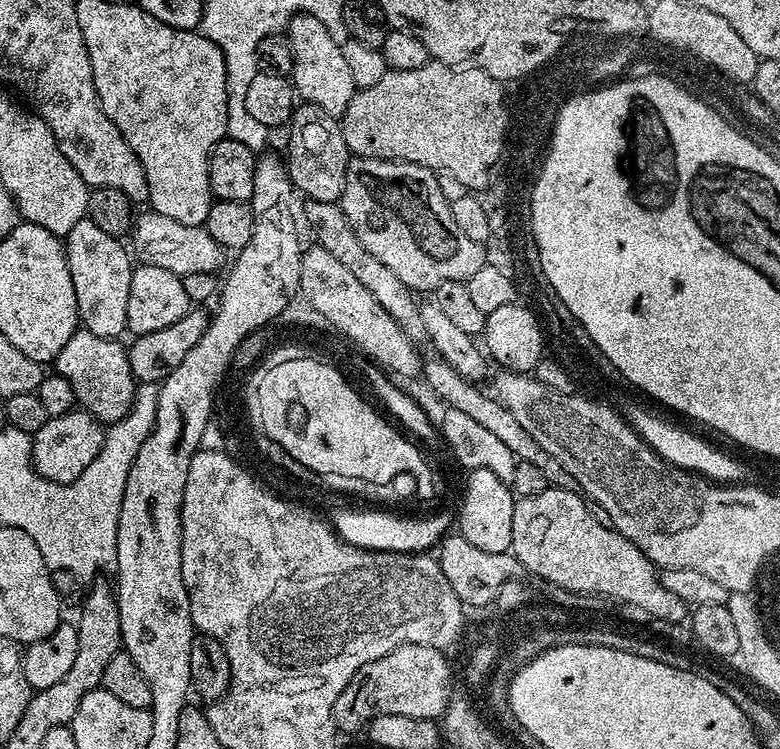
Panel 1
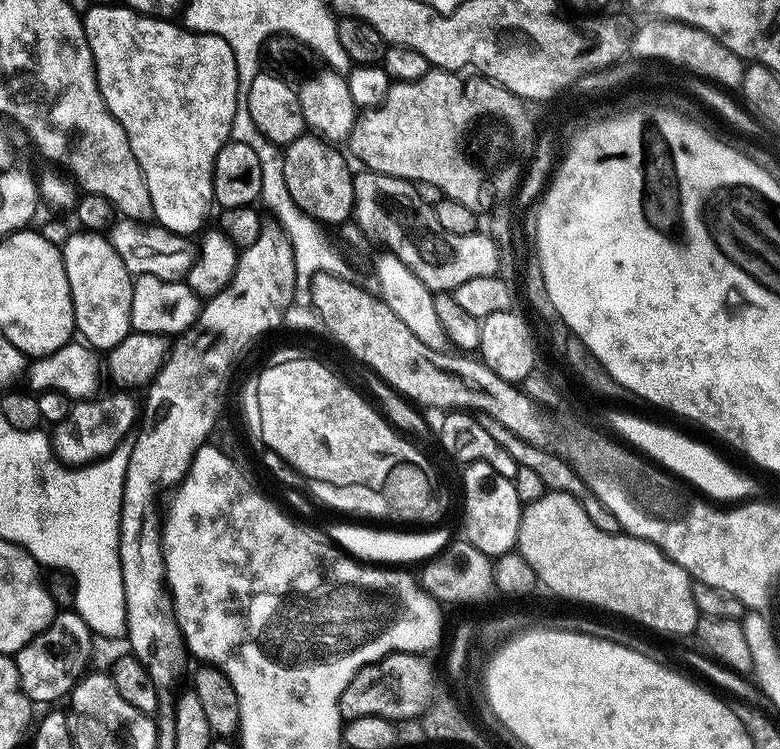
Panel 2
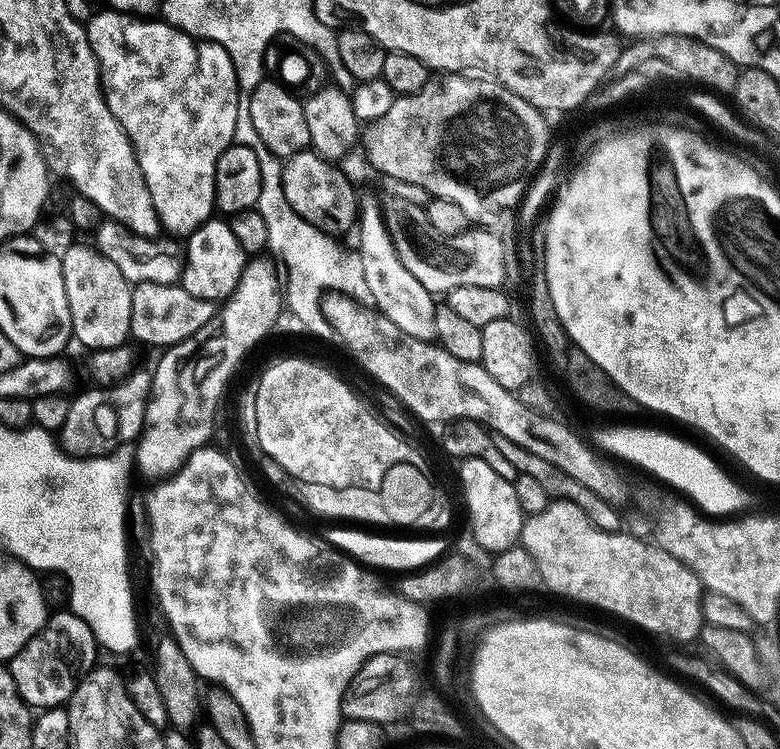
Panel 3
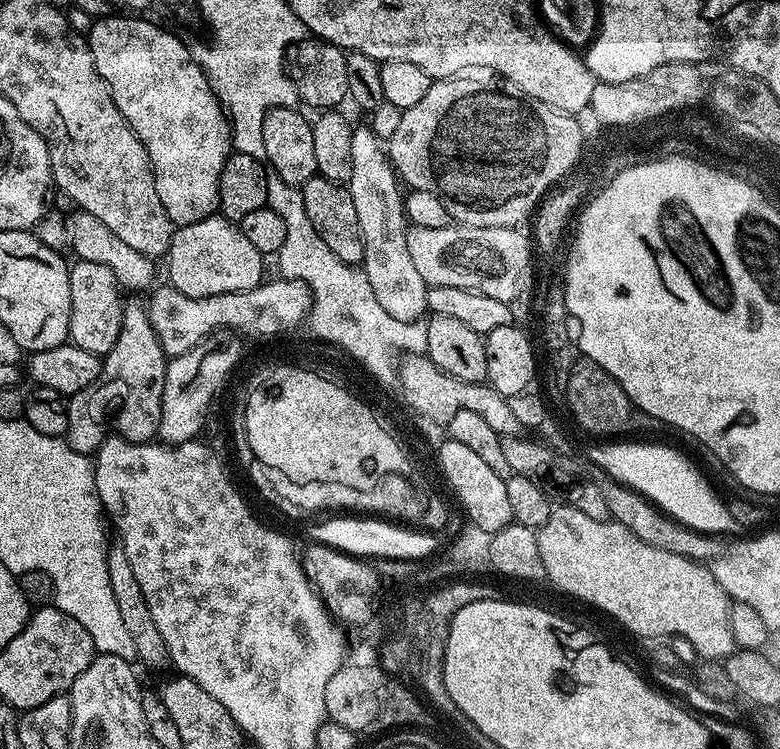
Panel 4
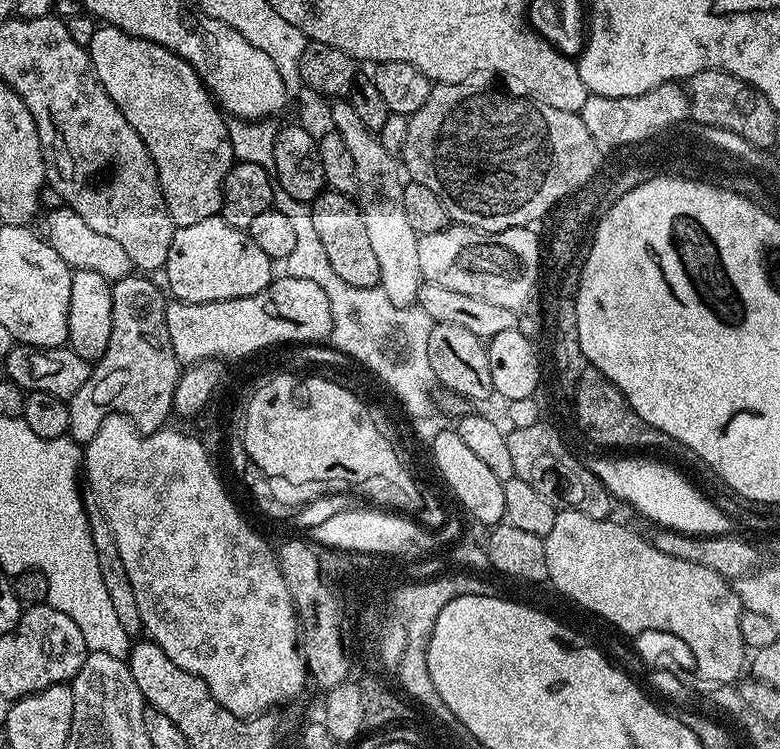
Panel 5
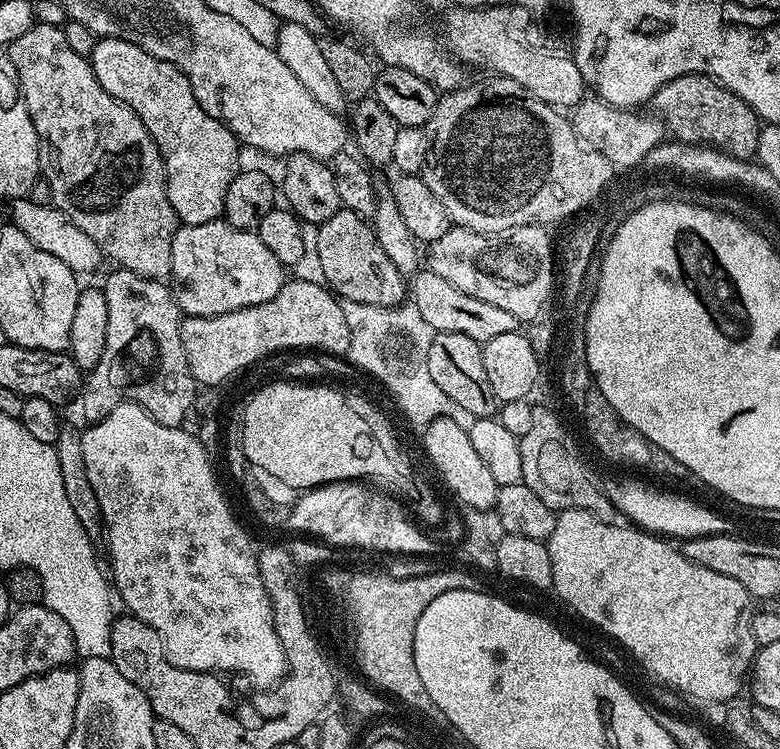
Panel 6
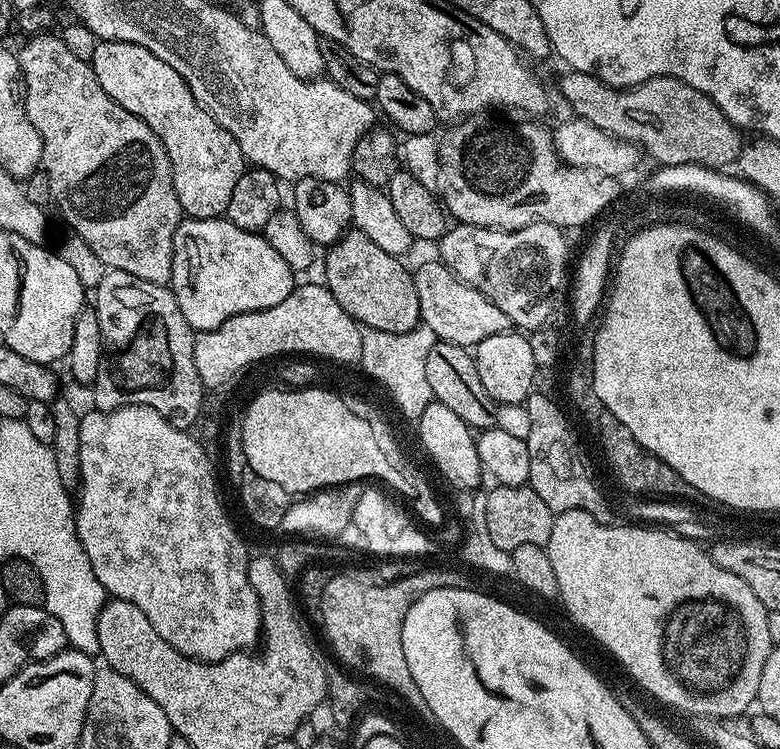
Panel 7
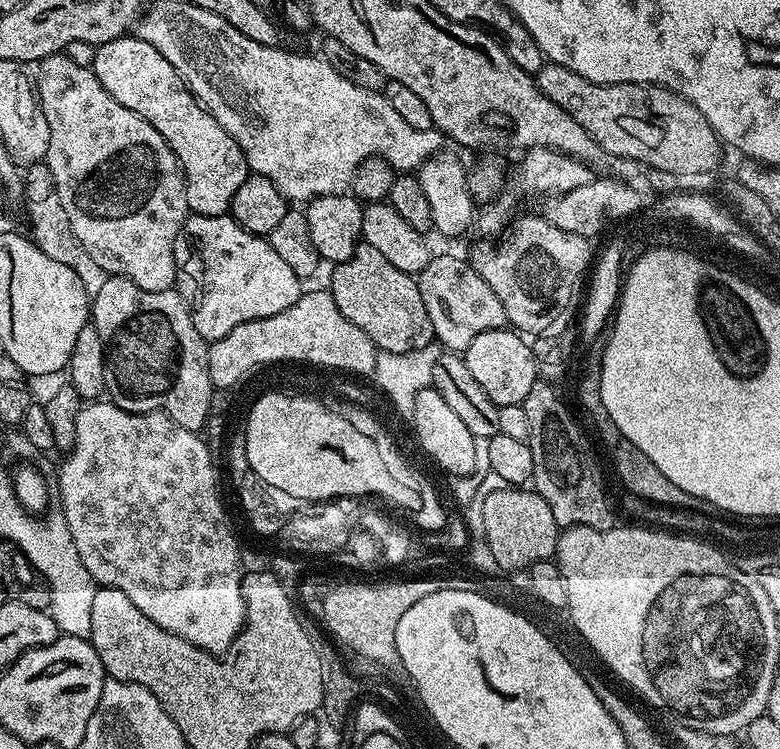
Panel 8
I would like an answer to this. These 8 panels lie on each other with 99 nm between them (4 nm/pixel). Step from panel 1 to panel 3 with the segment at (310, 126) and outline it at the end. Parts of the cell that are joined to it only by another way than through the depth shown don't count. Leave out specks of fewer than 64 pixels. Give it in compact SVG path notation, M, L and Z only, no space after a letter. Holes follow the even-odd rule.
M305 150L287 157L283 161L282 167L284 169L282 190L286 190L286 200L290 202L290 206L297 214L306 218L306 222L310 222L310 226L337 238L343 237L343 232L348 232L351 228L353 231L357 227L358 199L356 200L356 188L352 185L351 178L340 169L340 166L331 160L323 160L317 152Z

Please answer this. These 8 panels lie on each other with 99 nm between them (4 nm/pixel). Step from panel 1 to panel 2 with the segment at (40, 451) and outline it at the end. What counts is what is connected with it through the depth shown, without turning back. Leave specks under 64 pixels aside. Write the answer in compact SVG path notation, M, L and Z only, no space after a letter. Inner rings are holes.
M101 395L99 398L73 403L70 414L66 414L63 422L51 429L52 450L61 464L65 466L91 464L93 460L109 456L123 440L129 439L138 420L138 404L128 397L131 395L116 395L120 396Z

